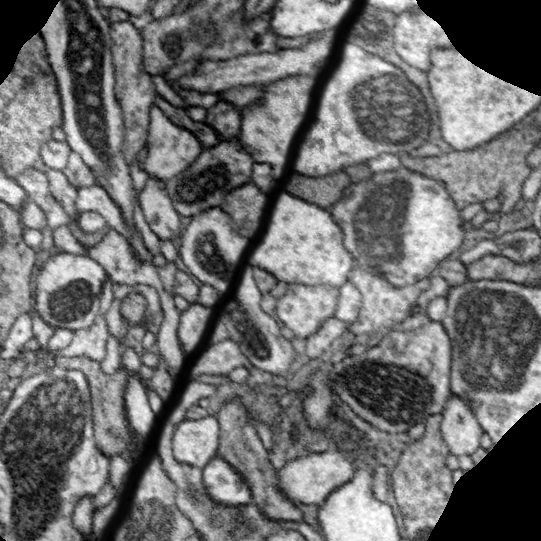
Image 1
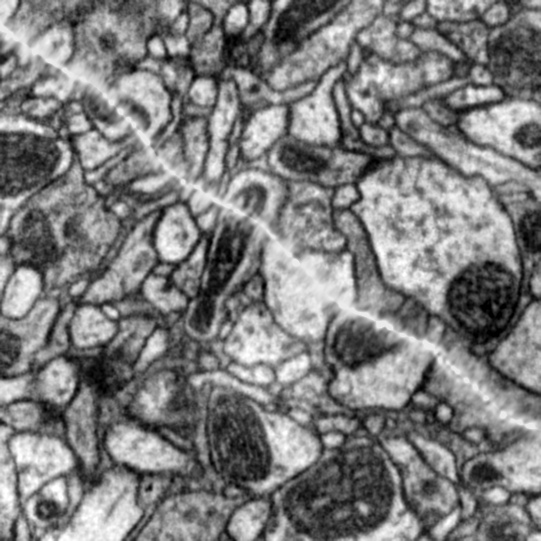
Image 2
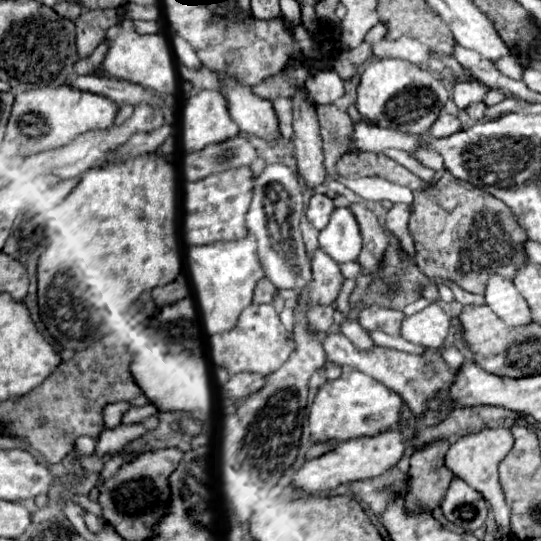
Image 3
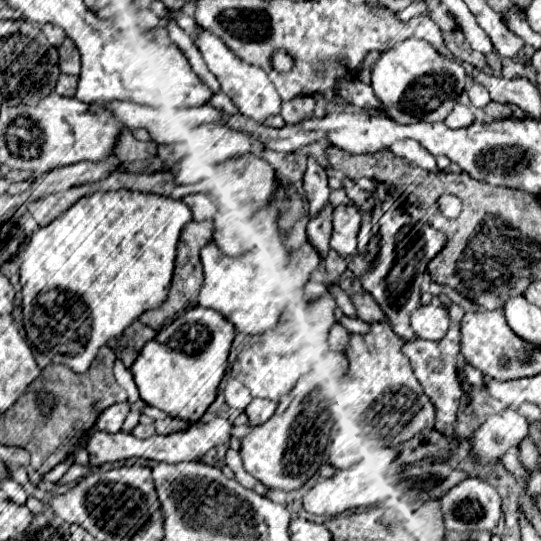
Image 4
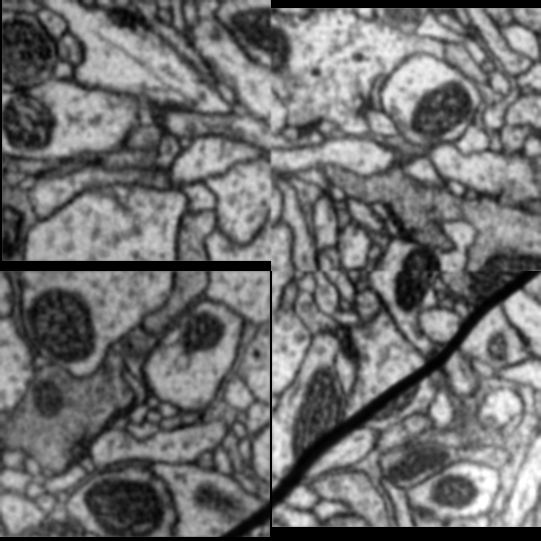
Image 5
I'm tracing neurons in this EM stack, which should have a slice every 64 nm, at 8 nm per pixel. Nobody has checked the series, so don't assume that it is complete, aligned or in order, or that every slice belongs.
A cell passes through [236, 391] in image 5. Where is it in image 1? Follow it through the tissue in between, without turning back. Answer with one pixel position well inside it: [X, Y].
[350, 302]

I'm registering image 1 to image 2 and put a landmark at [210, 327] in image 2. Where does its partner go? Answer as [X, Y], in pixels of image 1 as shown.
[269, 343]

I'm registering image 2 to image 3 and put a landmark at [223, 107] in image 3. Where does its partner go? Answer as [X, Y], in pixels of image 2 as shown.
[303, 114]

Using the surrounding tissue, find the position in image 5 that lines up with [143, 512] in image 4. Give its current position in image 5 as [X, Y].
[146, 509]

